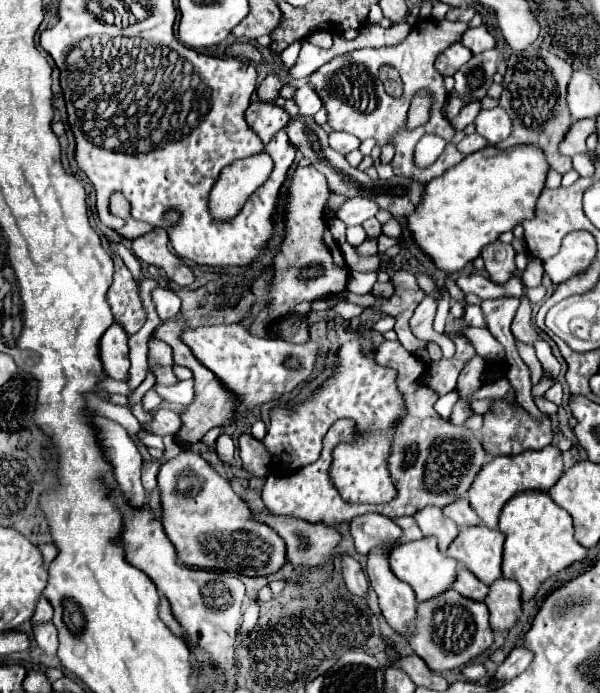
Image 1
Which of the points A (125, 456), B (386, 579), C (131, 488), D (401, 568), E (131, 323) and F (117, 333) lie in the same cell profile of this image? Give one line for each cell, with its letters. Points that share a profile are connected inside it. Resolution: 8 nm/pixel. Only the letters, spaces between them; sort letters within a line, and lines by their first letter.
A C
B
D
E
F

